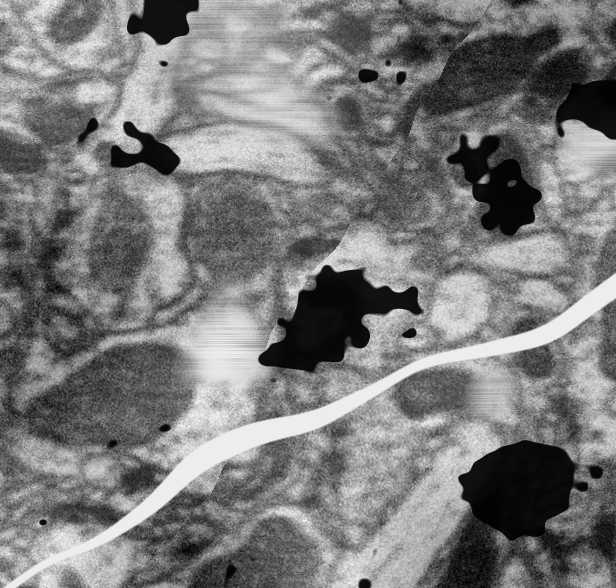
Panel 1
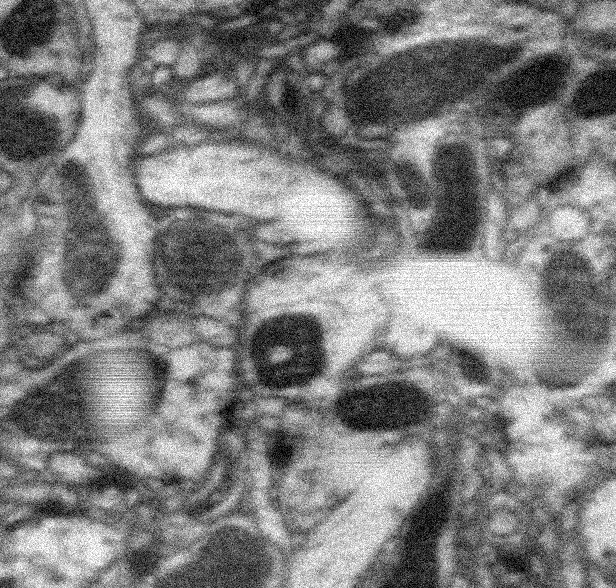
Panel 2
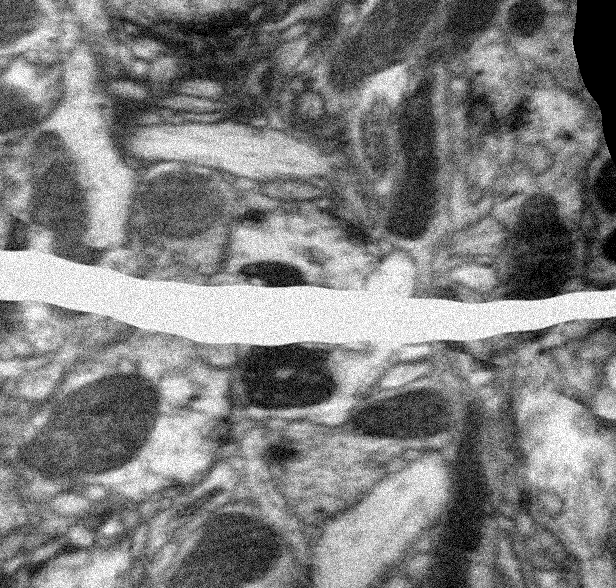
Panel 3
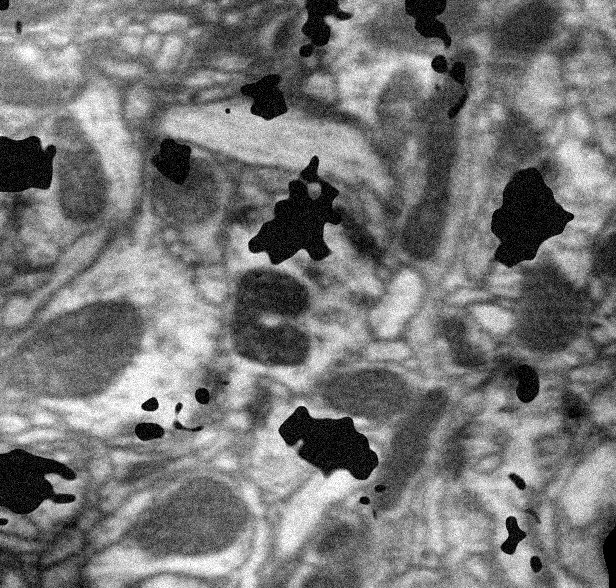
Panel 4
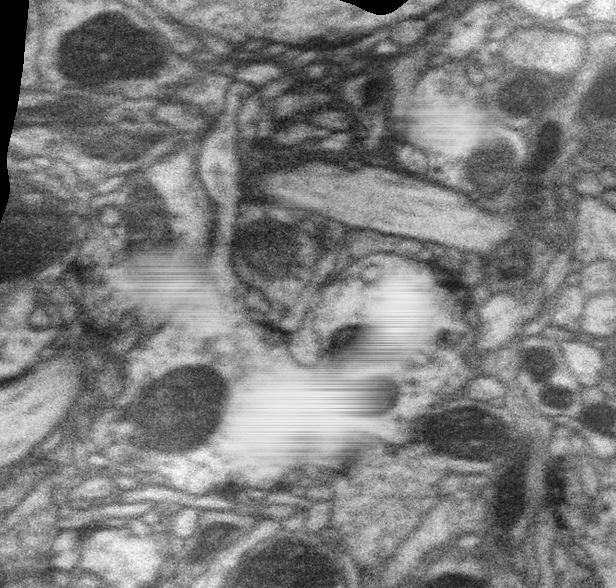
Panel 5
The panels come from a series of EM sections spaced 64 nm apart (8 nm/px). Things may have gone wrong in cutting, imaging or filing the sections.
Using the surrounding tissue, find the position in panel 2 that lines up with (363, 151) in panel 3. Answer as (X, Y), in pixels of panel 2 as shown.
(398, 177)

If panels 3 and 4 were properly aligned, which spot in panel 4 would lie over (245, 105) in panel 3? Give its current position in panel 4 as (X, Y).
(256, 75)

